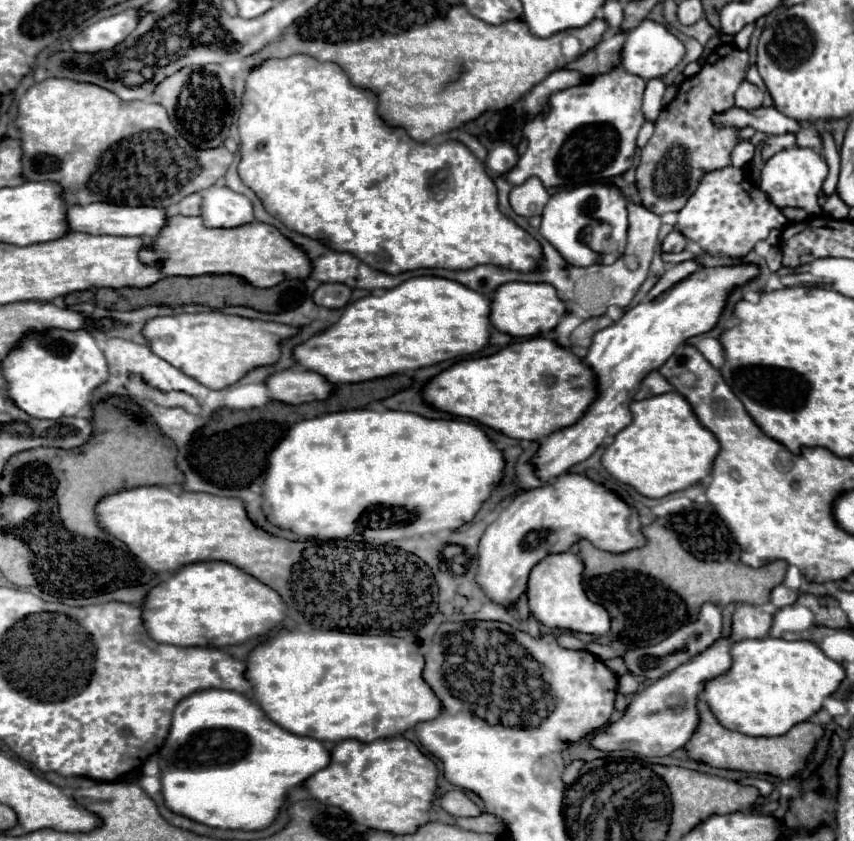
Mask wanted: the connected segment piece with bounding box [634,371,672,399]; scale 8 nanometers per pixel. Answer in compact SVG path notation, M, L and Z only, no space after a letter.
M652 371L644 377L638 393L634 395L634 399L646 399L646 397L652 397L654 395L662 395L662 393L668 393L672 391L672 385L658 373L658 371Z

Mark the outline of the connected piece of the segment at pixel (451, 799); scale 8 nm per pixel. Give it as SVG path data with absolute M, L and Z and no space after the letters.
M460 789L442 793L438 797L438 803L440 803L440 807L444 811L448 811L454 817L474 817L474 815L480 815L480 809Z

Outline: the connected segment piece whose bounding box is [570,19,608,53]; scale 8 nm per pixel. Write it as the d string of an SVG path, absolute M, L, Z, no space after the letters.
M594 19L590 21L586 27L580 27L580 29L572 29L570 35L578 37L580 43L582 43L582 53L586 53L588 49L596 47L600 41L602 41L602 35L606 31L606 21L604 19Z

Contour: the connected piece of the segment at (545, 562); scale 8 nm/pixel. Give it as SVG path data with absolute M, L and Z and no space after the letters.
M554 553L546 555L540 563L534 565L528 579L528 605L534 619L552 629L566 629L574 633L588 635L606 635L610 631L610 615L602 605L592 603L582 589L582 571L584 565L578 555Z

